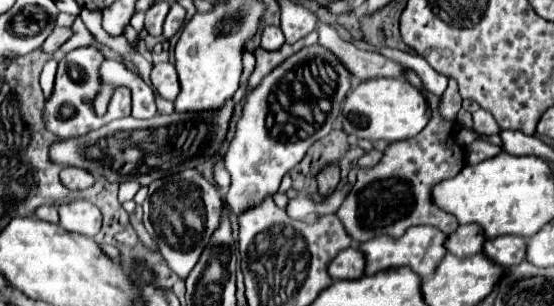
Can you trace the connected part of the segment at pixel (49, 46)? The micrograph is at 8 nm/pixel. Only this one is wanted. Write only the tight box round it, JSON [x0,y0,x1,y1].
[43,27,73,53]

